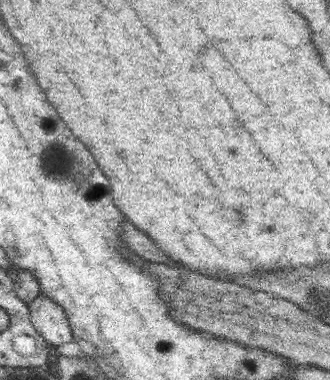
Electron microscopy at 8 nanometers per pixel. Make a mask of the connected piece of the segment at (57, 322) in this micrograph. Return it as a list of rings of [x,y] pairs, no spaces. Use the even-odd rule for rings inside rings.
[[[39,291],[37,297],[29,303],[29,316],[36,331],[49,345],[58,347],[73,341],[67,313],[53,299]]]

